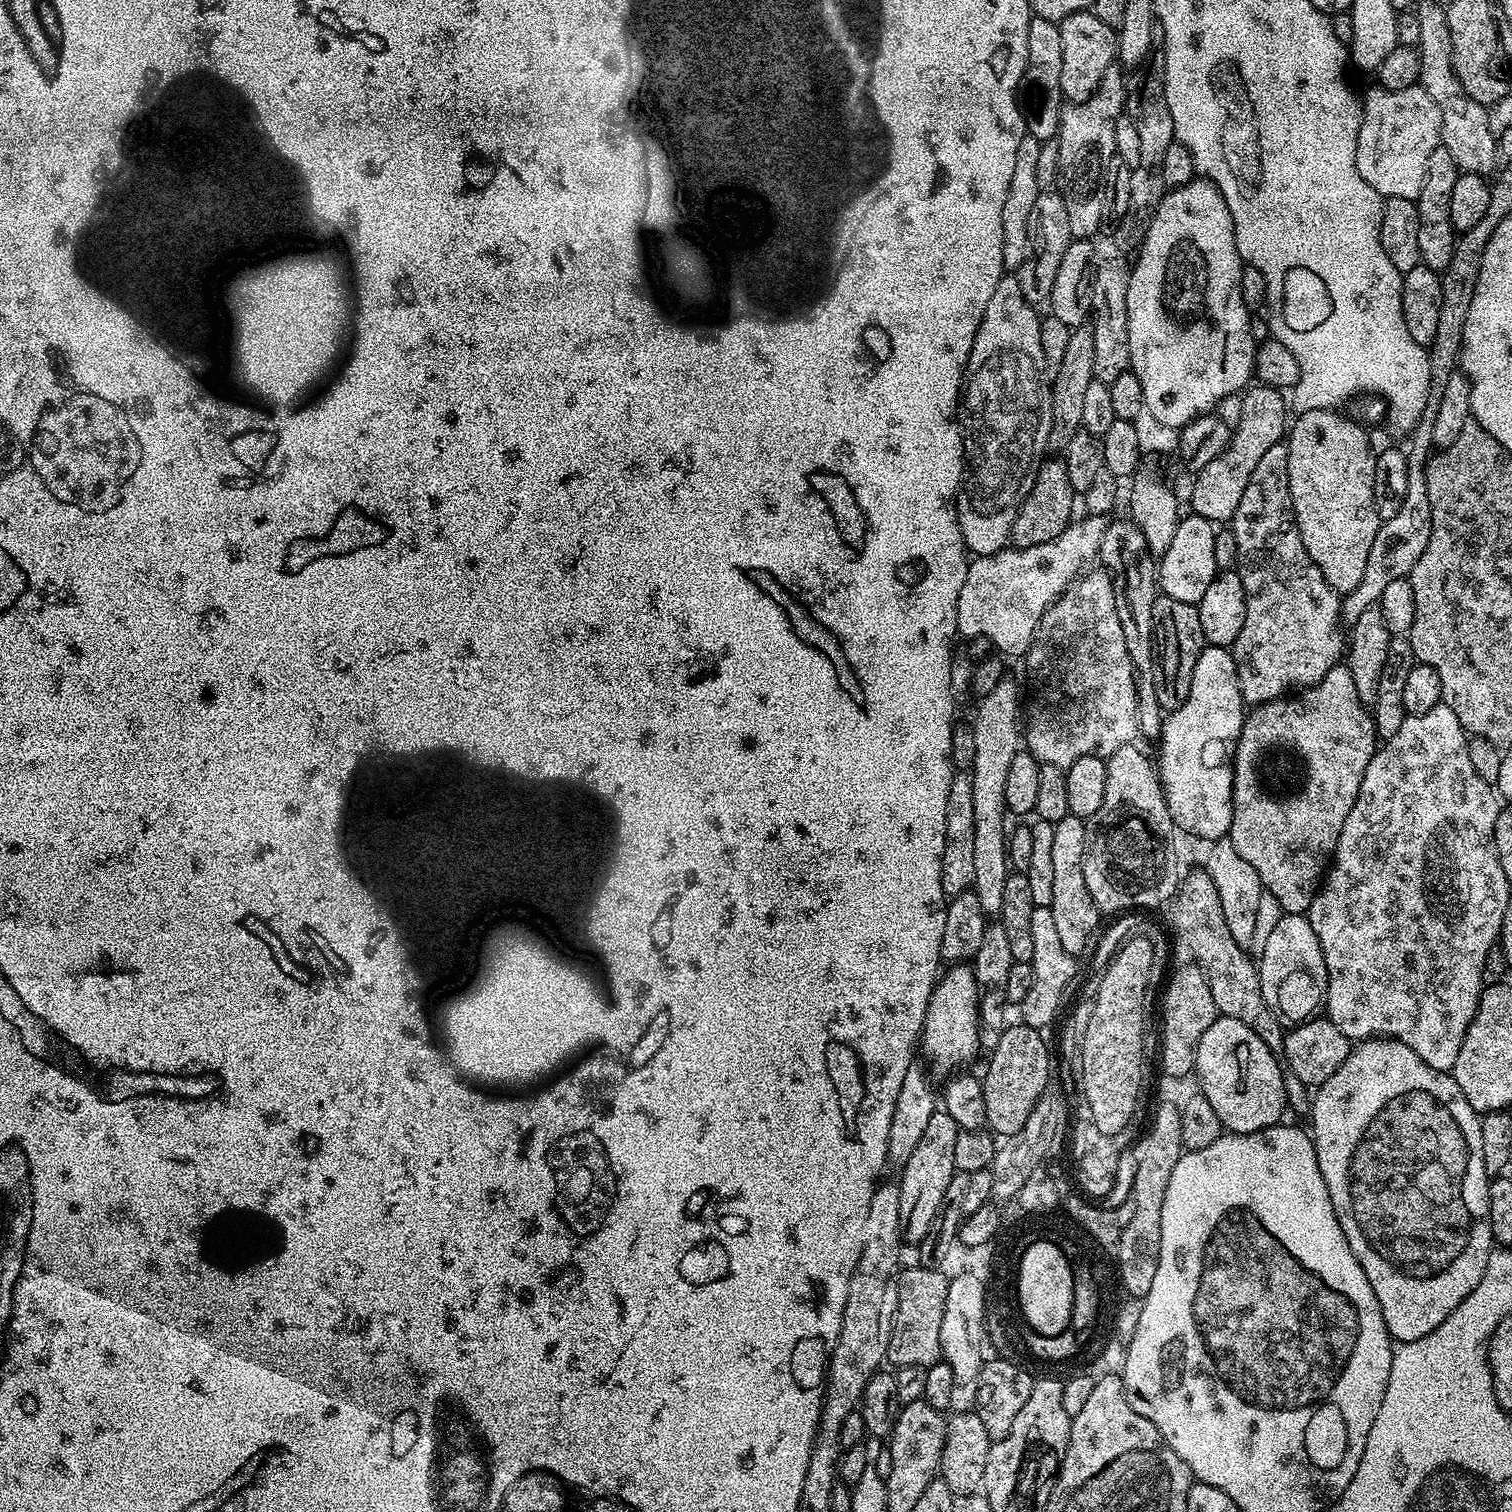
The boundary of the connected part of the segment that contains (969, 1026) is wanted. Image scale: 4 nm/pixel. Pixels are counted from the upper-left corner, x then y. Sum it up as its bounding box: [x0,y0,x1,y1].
[919,963,980,1072]

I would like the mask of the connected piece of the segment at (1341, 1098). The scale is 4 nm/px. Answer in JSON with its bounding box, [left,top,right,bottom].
[1310,1038,1494,1344]

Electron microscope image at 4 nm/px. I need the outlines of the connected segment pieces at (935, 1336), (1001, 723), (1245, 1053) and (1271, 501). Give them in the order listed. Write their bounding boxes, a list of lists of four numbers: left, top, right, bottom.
[[886,1266,949,1370],[971,678,1022,917],[1194,1015,1288,1134],[1230,442,1346,705]]

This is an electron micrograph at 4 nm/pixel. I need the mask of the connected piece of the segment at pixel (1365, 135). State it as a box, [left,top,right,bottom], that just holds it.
[1354,86,1442,200]

